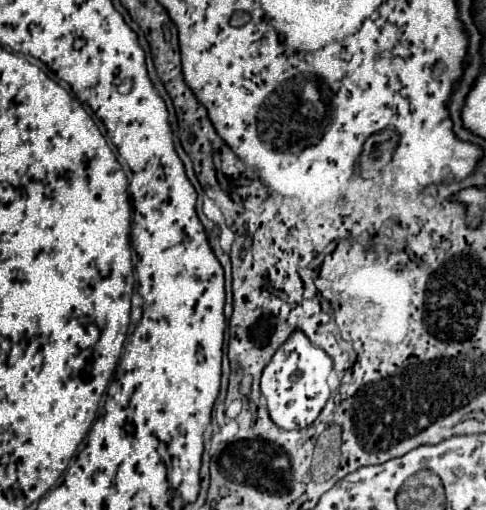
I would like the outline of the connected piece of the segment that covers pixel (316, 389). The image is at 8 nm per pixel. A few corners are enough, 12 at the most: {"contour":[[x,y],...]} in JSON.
{"contour":[[293,332],[261,376],[271,420],[303,430],[325,408],[333,360]]}

